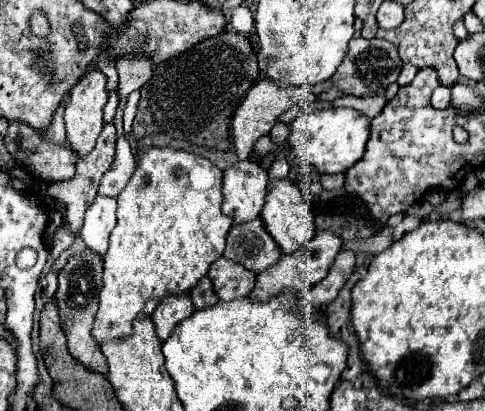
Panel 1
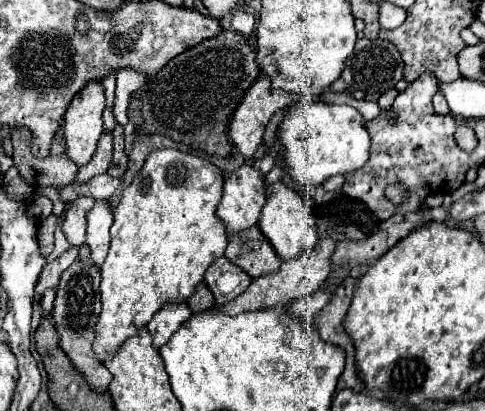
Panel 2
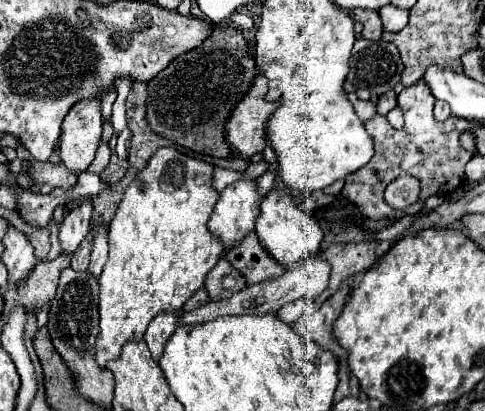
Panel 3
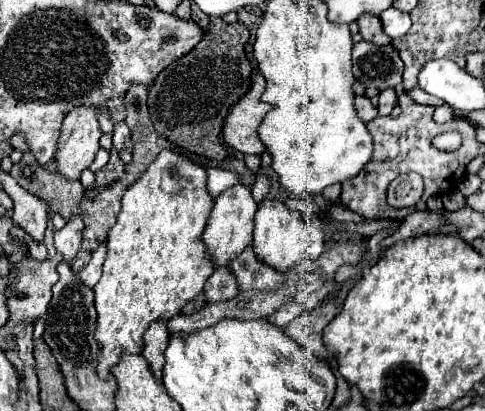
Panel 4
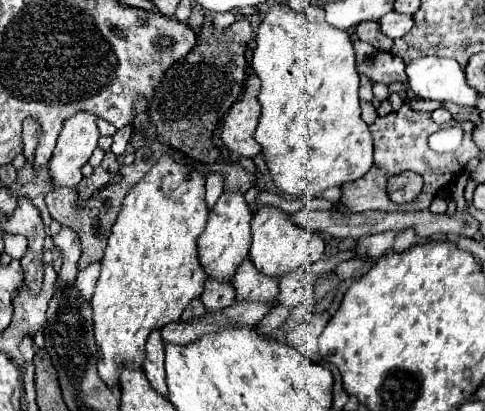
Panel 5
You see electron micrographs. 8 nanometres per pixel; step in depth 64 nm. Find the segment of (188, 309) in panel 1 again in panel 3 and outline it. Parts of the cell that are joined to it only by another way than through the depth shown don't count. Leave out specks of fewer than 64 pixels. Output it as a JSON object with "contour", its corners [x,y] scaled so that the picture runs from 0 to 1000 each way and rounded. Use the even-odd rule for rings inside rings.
{"contour":[[[334,759],[322,774],[313,774],[313,783],[305,788],[305,803],[297,813],[297,832],[305,837],[305,852],[309,852],[318,881],[330,876],[330,866],[338,856],[338,837],[359,813],[363,779],[367,779],[363,759]]]}

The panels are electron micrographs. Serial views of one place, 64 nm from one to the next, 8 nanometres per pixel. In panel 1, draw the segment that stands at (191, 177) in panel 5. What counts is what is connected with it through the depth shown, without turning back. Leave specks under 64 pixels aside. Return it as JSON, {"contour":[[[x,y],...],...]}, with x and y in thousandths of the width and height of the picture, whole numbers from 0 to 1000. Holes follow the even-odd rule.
{"contour":[[[305,360],[285,380],[280,414],[264,453],[247,467],[239,550],[227,569],[227,603],[214,623],[214,696],[206,710],[206,749],[194,779],[190,818],[198,842],[223,827],[247,827],[272,813],[272,783],[289,769],[309,769],[330,730],[346,715],[392,710],[433,642],[462,613],[466,569],[478,555],[478,530],[454,516],[458,501],[458,414],[433,389],[359,360]]]}

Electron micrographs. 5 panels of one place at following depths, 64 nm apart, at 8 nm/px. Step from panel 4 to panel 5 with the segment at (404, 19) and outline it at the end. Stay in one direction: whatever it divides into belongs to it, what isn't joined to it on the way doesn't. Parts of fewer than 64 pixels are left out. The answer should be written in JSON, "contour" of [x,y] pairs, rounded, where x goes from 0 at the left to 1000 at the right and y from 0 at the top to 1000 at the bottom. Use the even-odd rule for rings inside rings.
{"contour":[[[800,29],[788,49],[784,49],[784,73],[788,83],[796,83],[800,92],[825,92],[833,88],[845,68],[849,68],[849,39],[841,34],[825,34],[825,29]]]}

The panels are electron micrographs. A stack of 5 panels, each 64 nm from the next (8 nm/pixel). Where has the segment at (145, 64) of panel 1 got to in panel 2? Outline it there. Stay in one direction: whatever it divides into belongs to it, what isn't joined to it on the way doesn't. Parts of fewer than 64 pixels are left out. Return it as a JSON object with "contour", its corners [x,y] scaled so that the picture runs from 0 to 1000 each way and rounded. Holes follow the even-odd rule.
{"contour":[[[256,165],[256,170],[243,170],[239,180],[239,248],[235,248],[235,287],[239,297],[256,311],[264,302],[264,282],[260,282],[260,268],[264,268],[264,243],[272,234],[272,224],[280,224],[305,190],[280,170],[268,170],[268,165]]]}

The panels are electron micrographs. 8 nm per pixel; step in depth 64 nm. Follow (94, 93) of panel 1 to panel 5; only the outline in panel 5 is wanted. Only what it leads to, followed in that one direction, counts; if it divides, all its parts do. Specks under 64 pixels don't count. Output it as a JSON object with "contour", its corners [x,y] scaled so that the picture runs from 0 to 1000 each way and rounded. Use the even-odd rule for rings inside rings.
{"contour":[[[161,273],[132,297],[111,375],[99,394],[103,438],[111,453],[153,457],[169,438],[165,414],[202,355],[202,336],[206,326],[194,277]]]}

